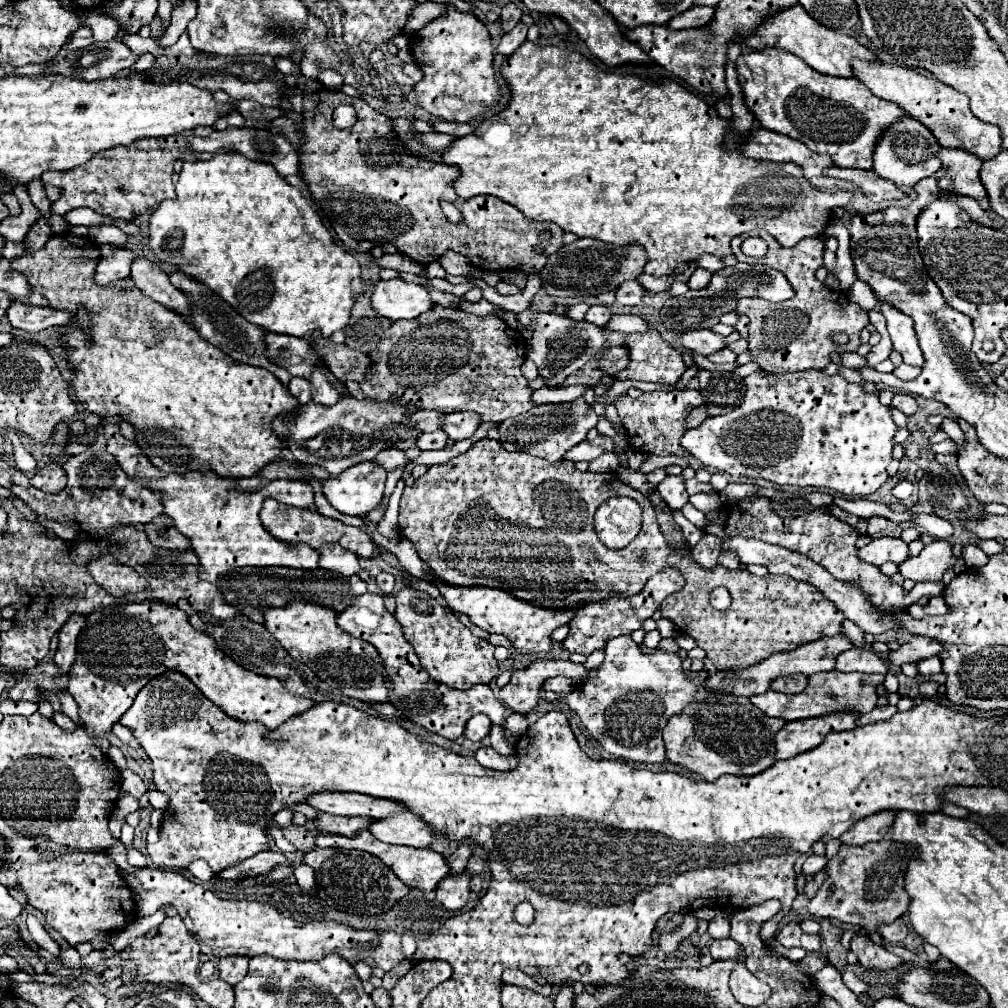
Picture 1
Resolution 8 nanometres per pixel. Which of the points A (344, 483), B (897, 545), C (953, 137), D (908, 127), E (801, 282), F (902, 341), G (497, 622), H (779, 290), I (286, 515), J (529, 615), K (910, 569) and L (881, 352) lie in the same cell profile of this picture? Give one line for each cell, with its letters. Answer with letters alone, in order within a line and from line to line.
A
B
C
D
E
F
G J
H
I
K
L

